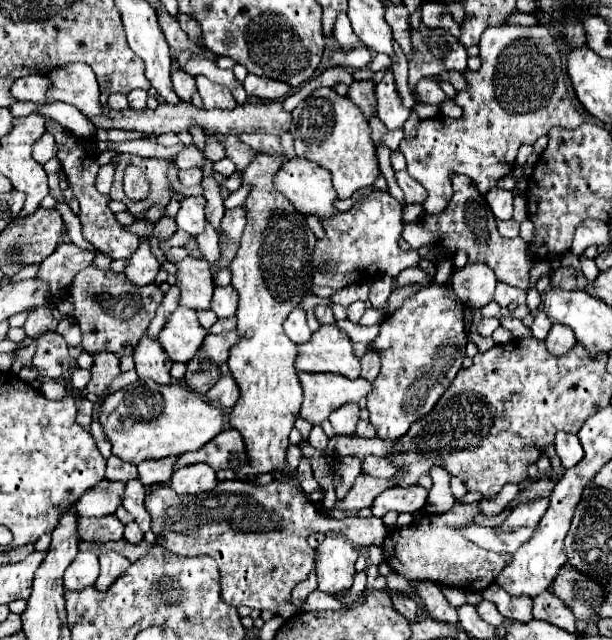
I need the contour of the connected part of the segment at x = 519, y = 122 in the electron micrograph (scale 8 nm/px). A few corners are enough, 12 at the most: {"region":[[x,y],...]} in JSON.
{"region":[[545,25],[489,27],[461,119],[401,141],[425,213],[585,123]]}

